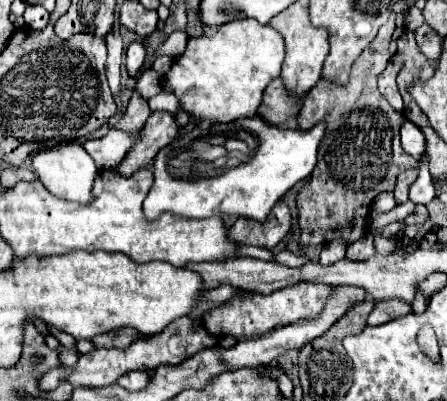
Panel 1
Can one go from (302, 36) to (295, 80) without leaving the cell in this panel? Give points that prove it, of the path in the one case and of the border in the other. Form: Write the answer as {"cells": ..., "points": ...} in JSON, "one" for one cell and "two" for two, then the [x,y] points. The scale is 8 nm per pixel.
{"cells":"one","points":[[294,59]]}

